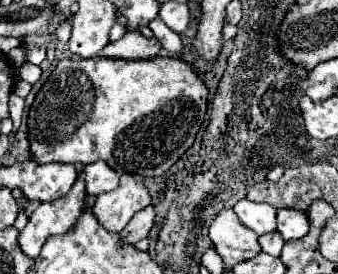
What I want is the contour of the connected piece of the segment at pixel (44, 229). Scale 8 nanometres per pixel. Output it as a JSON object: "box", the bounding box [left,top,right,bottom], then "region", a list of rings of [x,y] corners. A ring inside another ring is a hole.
{"box":[19,170,87,258],"region":[[[79,170],[75,184],[65,198],[59,198],[53,202],[41,202],[39,208],[31,214],[27,226],[19,234],[21,250],[27,256],[37,258],[41,252],[41,246],[45,244],[49,236],[57,232],[67,232],[75,224],[77,216],[81,214],[85,194],[87,194],[85,192],[85,172]]]}

